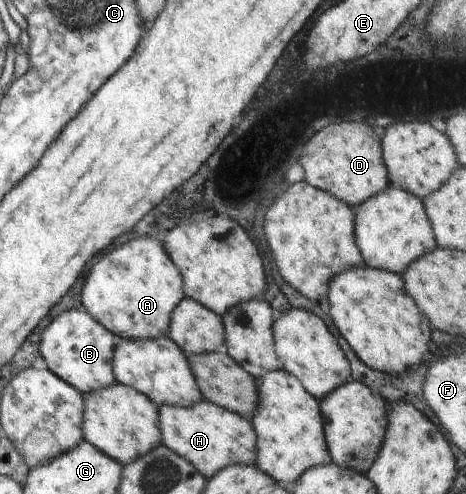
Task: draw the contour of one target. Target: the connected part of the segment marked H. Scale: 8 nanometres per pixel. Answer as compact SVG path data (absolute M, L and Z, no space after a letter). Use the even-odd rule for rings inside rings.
M201 400L190 408L162 404L158 406L162 443L194 465L206 478L235 463L255 465L257 437L251 421L242 415Z

